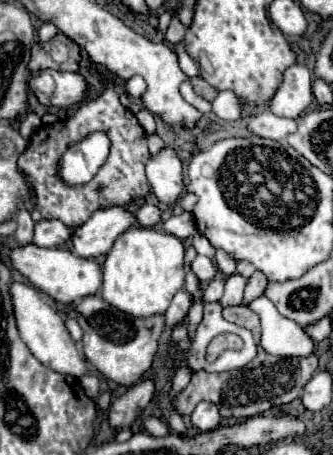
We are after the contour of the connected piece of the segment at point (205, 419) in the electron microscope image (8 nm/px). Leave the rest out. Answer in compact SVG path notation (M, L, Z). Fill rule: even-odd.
M199 402L191 414L191 424L199 430L199 432L211 432L221 424L221 416L217 412L215 404L209 402Z

